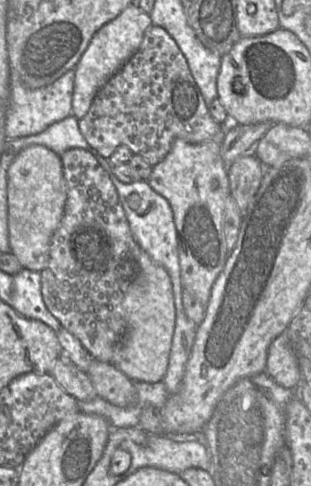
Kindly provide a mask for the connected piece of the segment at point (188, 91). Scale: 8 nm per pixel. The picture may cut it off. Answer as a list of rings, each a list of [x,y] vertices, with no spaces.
[[[151,25],[145,32],[143,40],[138,50],[132,57],[118,70],[104,86],[96,94],[92,105],[87,114],[79,120],[79,129],[88,144],[95,149],[103,158],[108,159],[112,156],[119,146],[127,146],[133,155],[139,155],[144,158],[152,167],[161,162],[169,153],[172,144],[175,140],[181,139],[188,143],[199,144],[207,141],[214,141],[221,143],[225,135],[224,126],[216,123],[209,113],[208,106],[206,105],[201,92],[189,70],[187,61],[179,49],[173,38],[162,27]]]

